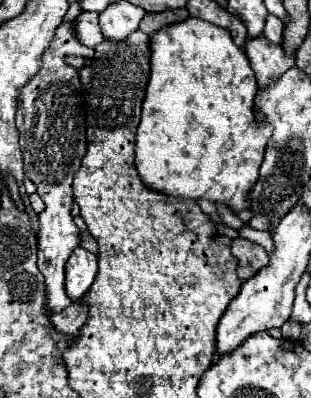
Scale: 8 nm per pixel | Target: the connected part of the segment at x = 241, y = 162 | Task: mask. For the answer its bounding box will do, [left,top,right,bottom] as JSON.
[136,18,273,210]

